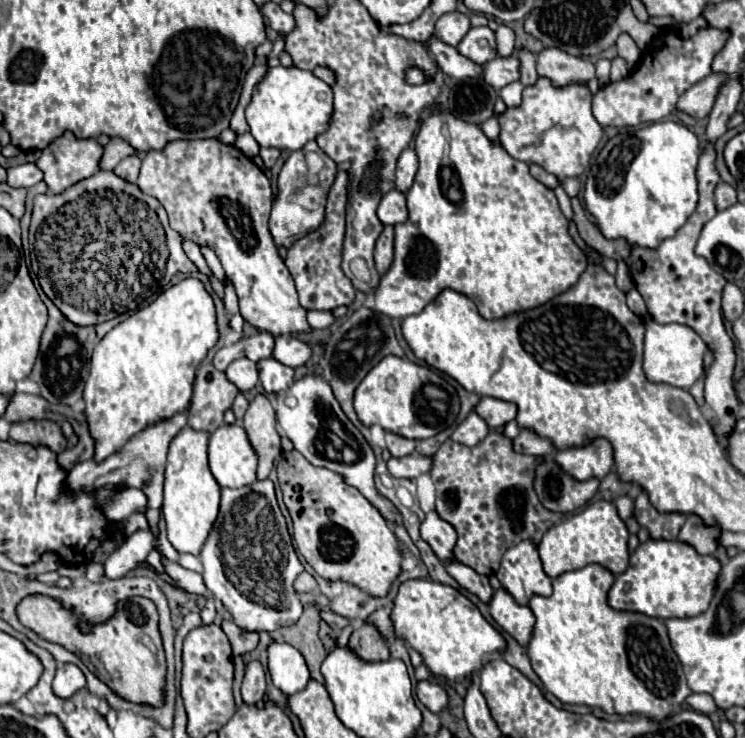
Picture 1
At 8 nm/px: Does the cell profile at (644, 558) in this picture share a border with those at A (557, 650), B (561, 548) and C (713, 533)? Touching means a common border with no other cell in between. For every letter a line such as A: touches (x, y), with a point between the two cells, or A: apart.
A: touches (626, 610)
B: touches (627, 565)
C: touches (694, 548)

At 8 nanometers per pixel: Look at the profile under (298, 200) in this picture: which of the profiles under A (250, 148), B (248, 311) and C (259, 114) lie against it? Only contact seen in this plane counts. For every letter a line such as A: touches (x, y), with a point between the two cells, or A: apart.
A: apart
B: touches (268, 225)
C: touches (302, 147)

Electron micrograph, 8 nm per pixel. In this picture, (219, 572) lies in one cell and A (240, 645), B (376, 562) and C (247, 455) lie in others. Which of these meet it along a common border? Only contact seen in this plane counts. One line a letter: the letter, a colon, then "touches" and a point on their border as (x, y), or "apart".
A: touches (242, 628)
B: touches (293, 543)
C: touches (238, 487)

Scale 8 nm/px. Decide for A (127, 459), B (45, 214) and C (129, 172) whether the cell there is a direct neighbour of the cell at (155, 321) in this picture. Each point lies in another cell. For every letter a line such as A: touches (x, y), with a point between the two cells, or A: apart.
A: touches (139, 431)
B: touches (151, 300)
C: apart

